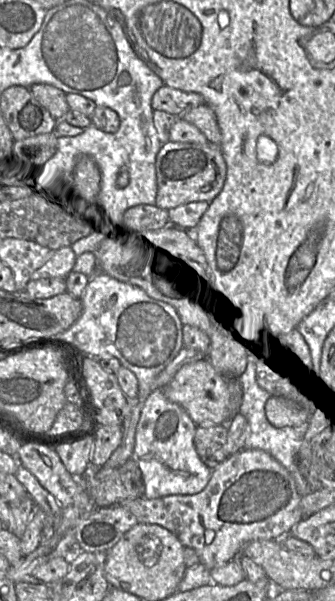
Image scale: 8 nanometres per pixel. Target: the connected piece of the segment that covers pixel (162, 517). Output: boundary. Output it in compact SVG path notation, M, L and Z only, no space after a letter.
M242 449L212 469L206 487L194 495L169 495L155 499L144 496L117 504L126 507L139 523L156 524L175 534L184 547L194 549L208 570L237 559L242 548L256 540L282 539L304 517L301 498L289 472L270 454L258 449Z

